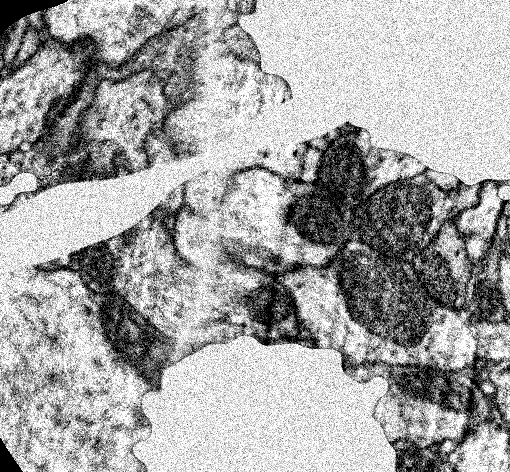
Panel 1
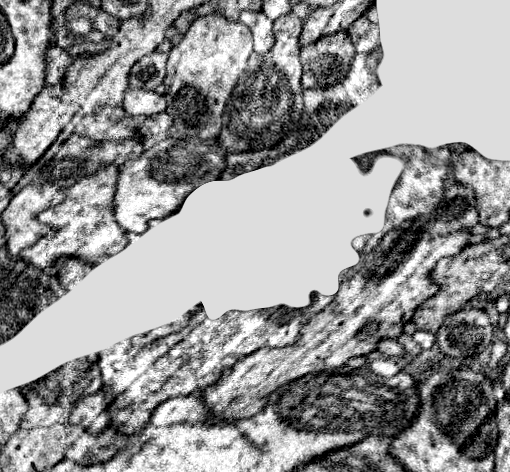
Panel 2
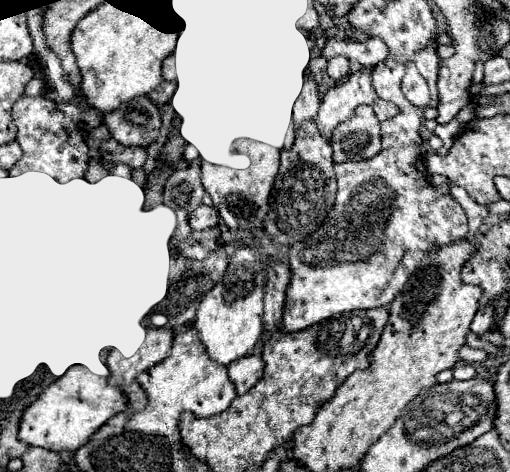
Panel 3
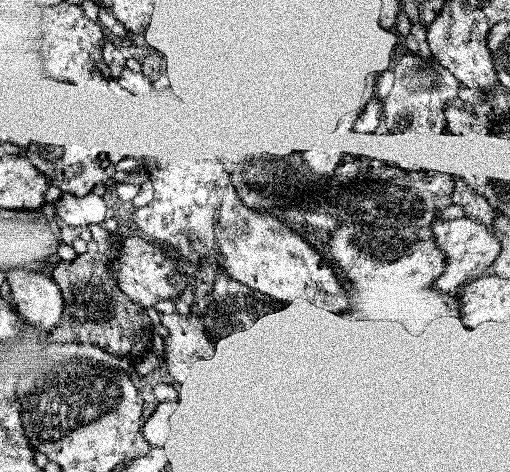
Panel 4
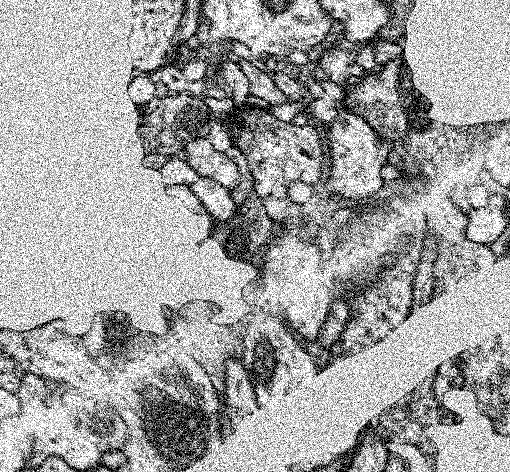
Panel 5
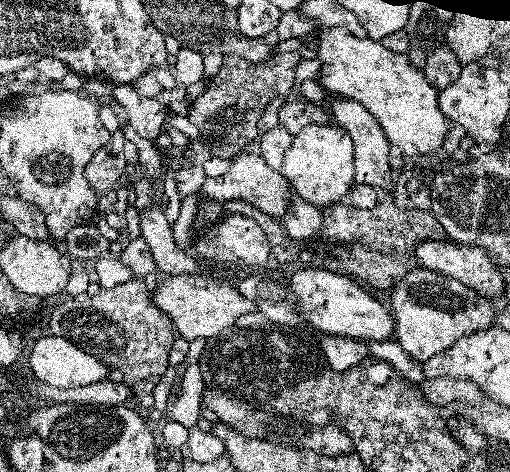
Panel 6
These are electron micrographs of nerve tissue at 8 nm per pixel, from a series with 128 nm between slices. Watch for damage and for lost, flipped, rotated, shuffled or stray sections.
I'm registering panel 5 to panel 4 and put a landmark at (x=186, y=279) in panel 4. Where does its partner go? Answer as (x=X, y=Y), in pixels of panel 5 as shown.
(x=356, y=180)

